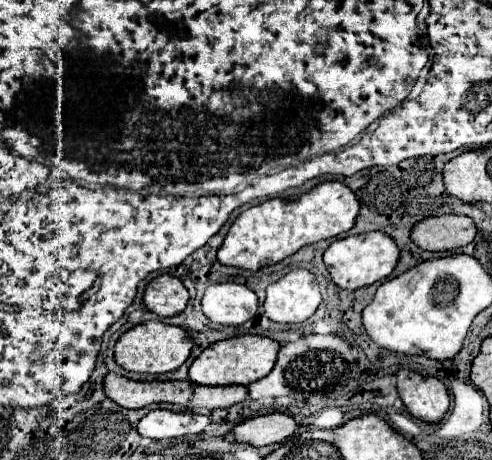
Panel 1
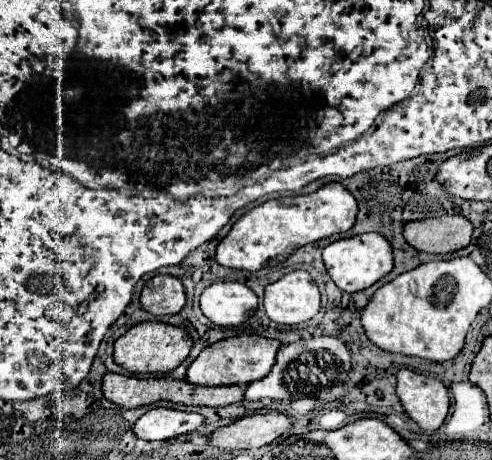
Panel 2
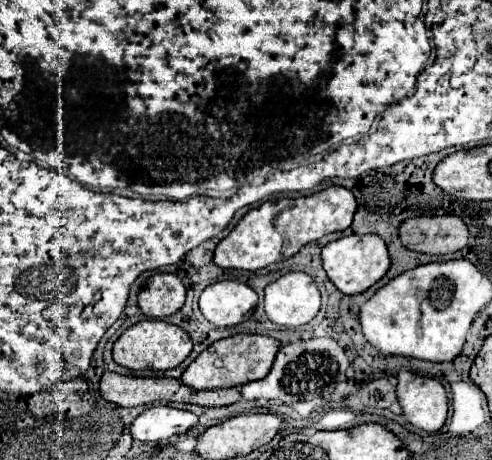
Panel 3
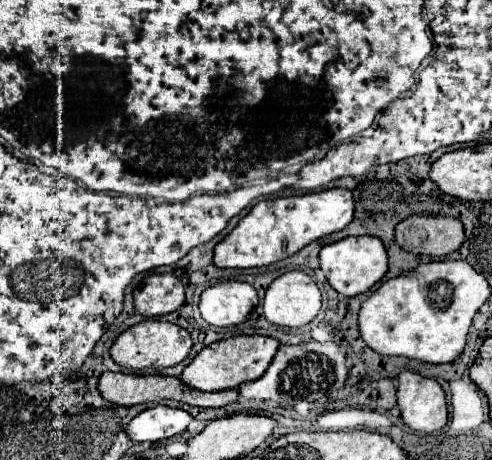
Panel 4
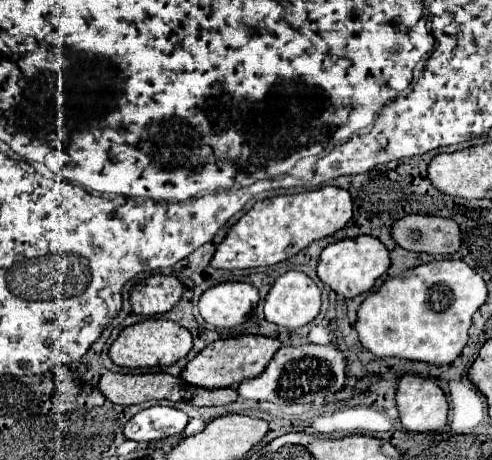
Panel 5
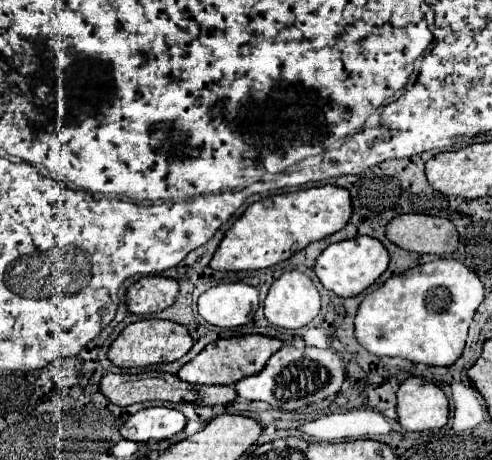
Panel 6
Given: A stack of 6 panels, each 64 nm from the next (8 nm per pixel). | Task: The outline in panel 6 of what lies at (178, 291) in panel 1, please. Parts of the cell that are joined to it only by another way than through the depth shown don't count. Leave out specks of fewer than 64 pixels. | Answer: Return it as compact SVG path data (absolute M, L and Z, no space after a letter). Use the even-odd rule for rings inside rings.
M144 276L128 292L128 310L132 314L154 314L170 308L178 296L178 282L166 276Z

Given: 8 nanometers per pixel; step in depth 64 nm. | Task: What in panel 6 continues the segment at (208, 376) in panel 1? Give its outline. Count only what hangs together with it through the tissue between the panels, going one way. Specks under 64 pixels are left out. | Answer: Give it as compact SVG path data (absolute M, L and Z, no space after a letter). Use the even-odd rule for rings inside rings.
M248 334L248 336L234 336L234 338L224 338L218 342L208 344L194 360L184 364L178 372L178 378L190 384L236 384L238 380L258 374L268 358L282 346L278 338L270 336L260 336L260 334Z

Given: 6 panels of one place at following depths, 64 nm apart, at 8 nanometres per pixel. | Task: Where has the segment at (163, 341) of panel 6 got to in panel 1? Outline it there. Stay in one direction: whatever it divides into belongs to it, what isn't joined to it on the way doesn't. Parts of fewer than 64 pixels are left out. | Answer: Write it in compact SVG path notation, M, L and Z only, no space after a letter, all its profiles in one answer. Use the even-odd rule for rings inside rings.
M150 320L150 322L130 328L126 334L120 336L120 340L116 342L114 358L116 358L118 366L122 366L124 370L130 370L130 372L164 374L164 372L178 370L188 360L192 346L194 346L194 342L186 330L158 322L158 320Z

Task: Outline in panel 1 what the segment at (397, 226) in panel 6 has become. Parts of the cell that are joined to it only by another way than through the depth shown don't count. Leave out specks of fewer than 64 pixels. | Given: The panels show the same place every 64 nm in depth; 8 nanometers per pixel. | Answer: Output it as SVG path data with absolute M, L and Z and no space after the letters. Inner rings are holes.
M432 216L412 228L412 240L424 250L454 250L474 240L476 226L470 216Z

